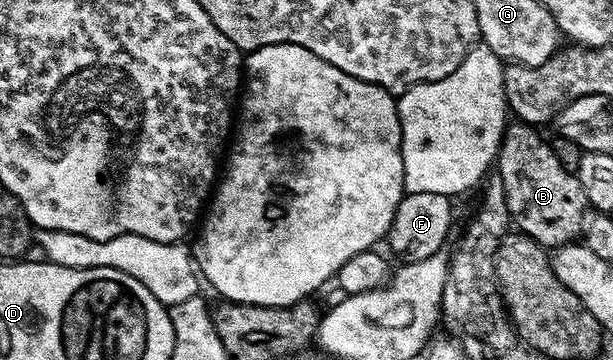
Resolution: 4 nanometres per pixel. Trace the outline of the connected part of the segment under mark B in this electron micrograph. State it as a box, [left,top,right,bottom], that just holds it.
[497,123,588,247]

